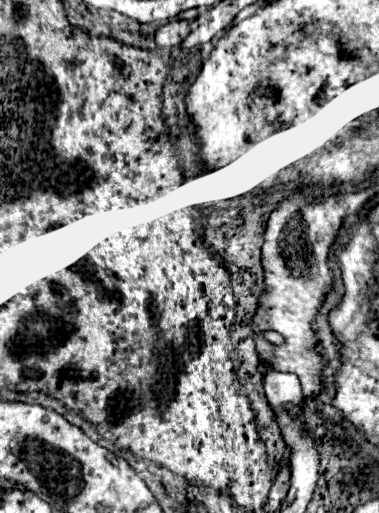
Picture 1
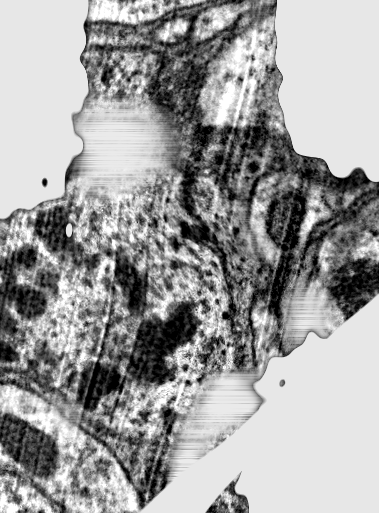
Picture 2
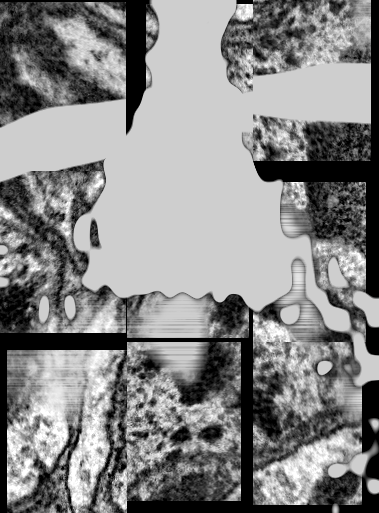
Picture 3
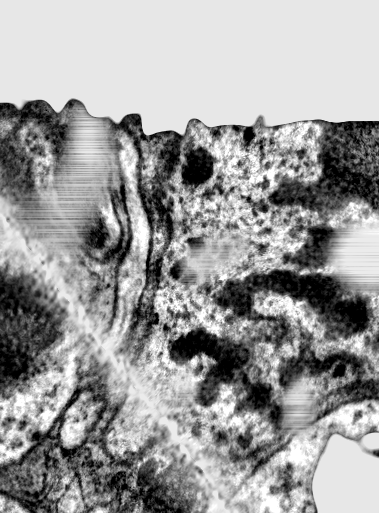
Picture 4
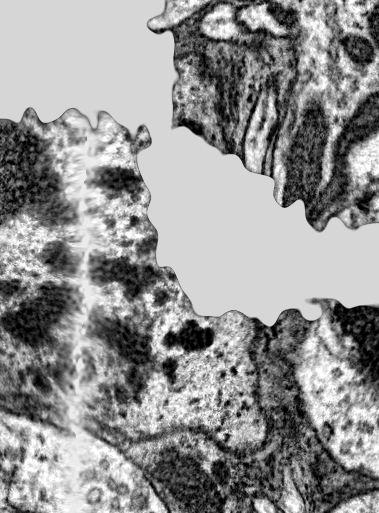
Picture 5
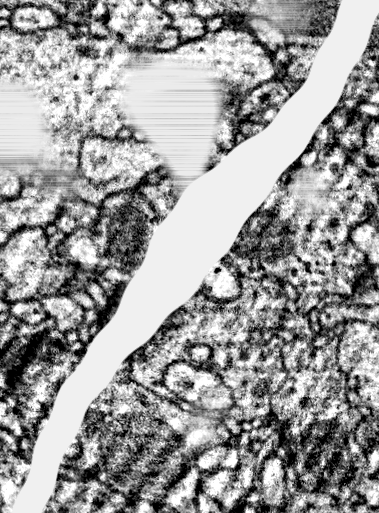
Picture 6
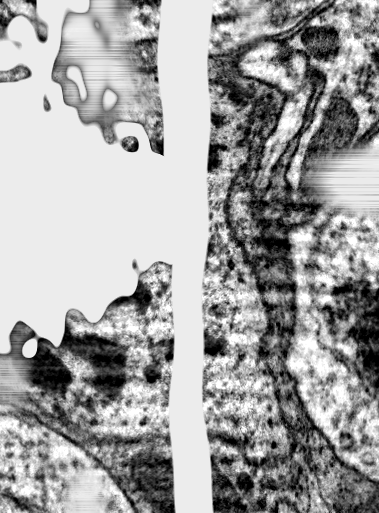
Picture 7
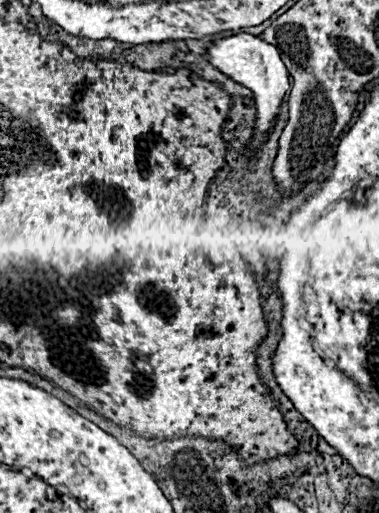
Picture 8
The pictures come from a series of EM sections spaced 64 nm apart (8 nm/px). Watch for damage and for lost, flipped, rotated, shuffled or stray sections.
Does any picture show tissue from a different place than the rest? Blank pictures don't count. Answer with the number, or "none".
6

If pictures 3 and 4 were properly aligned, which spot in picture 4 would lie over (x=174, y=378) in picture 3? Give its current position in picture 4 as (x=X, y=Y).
(x=195, y=370)

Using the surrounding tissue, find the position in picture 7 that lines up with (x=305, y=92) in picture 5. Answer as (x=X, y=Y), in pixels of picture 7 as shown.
(x=333, y=103)

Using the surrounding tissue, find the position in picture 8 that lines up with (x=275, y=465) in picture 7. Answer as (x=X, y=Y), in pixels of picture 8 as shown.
(x=274, y=471)

